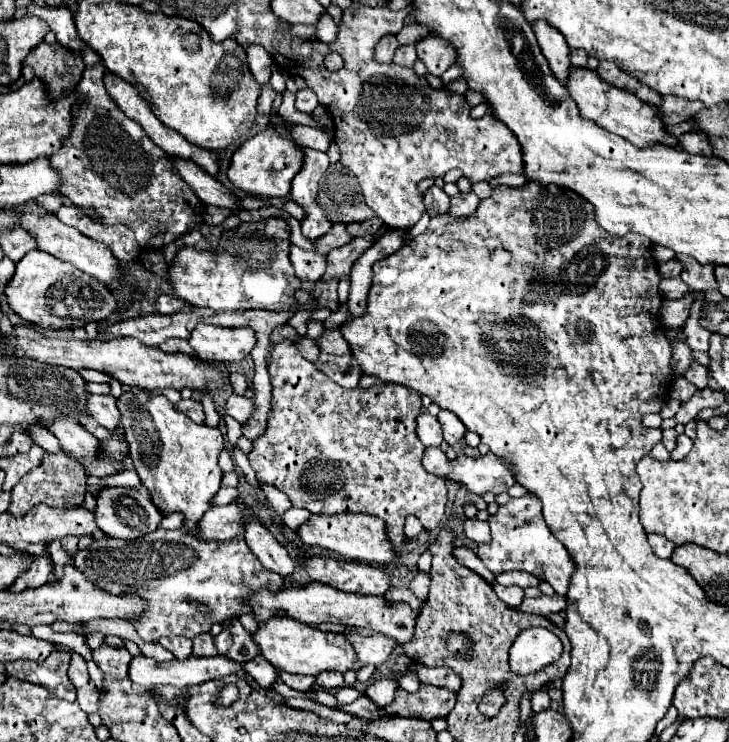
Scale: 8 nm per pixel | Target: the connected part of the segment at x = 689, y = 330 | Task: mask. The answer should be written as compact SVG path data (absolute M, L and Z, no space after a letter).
M700 291L694 293L694 303L692 303L692 311L690 311L690 327L688 327L688 319L682 325L682 333L686 337L686 343L690 345L690 349L698 349L698 351L708 351L708 339L710 339L710 331L706 331L700 325L700 311L702 311L702 295Z

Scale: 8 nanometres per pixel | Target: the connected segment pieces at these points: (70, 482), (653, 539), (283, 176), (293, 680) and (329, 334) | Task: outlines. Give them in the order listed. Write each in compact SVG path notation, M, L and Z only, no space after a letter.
M46 453L42 459L42 465L36 467L34 471L30 471L14 489L12 489L12 505L10 505L10 513L12 515L24 515L24 511L28 511L30 507L34 507L36 503L46 503L48 507L78 507L84 499L86 493L86 471L80 463L76 463L74 459L66 457L64 453Z
M648 535L648 543L650 543L652 551L664 559L668 559L674 551L674 543L670 543L670 539L666 539L662 535Z
M270 123L270 127L264 133L258 133L244 141L232 155L230 167L228 167L228 179L230 183L256 197L286 197L290 191L290 181L302 167L302 149L296 147L292 141L284 137L284 131L276 131L276 127Z
M280 671L280 679L282 679L288 687L298 689L298 691L308 691L308 689L312 689L312 685L314 685L314 677L312 677L312 675L294 675L294 673Z
M324 329L324 333L316 339L316 345L320 347L320 351L332 355L350 355L350 347L342 339L342 333L338 329Z

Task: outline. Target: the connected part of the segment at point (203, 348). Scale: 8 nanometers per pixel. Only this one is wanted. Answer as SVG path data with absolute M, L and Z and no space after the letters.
M198 325L192 333L188 343L192 345L194 353L204 361L218 361L218 363L236 363L250 355L256 335L250 327L216 327L216 325Z

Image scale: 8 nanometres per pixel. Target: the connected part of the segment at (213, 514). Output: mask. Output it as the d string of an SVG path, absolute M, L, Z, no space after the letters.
M224 505L224 507L212 507L206 511L206 515L198 521L198 527L194 529L194 537L202 541L226 541L236 535L242 535L242 515L252 513L248 505Z

